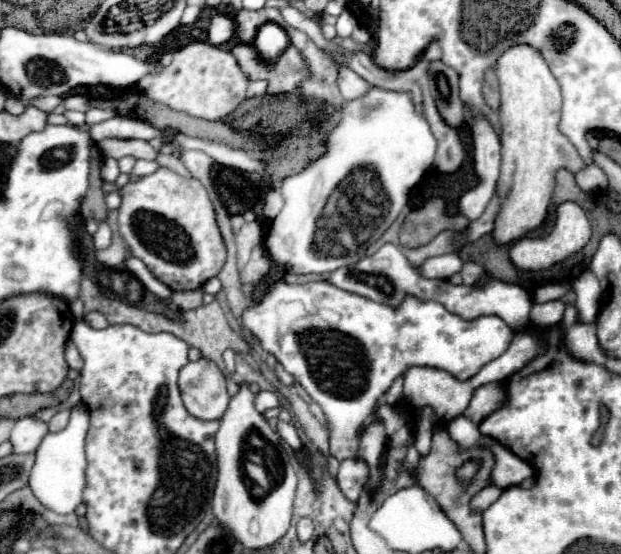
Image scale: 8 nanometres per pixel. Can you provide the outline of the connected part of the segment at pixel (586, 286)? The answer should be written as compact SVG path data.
M587 269L583 271L575 283L573 283L573 291L577 295L575 299L575 309L577 309L577 317L579 323L593 323L597 313L599 313L599 299L601 299L601 287L599 281L595 279L595 275Z

